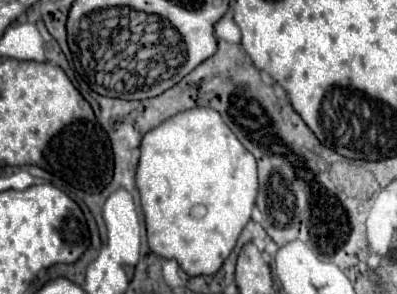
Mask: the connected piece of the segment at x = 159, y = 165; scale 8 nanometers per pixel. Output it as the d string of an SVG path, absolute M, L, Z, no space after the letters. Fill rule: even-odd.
M191 108L147 132L141 142L141 158L137 166L137 190L147 224L149 248L153 254L177 260L187 276L215 274L237 244L239 234L251 220L251 210L257 200L257 160L243 148L237 136L221 120L213 108Z

